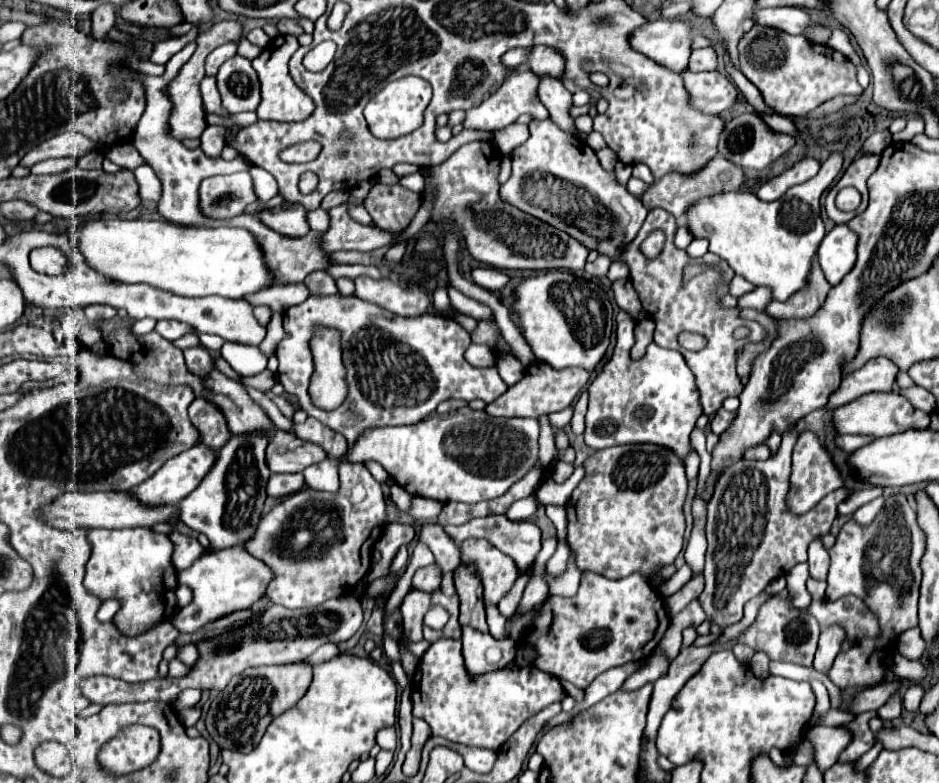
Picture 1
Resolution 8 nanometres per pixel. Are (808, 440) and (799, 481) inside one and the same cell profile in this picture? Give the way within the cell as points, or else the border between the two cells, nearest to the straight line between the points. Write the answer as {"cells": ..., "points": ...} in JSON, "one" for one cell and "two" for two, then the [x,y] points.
{"cells":"one","points":[[804,462],[796,479]]}

